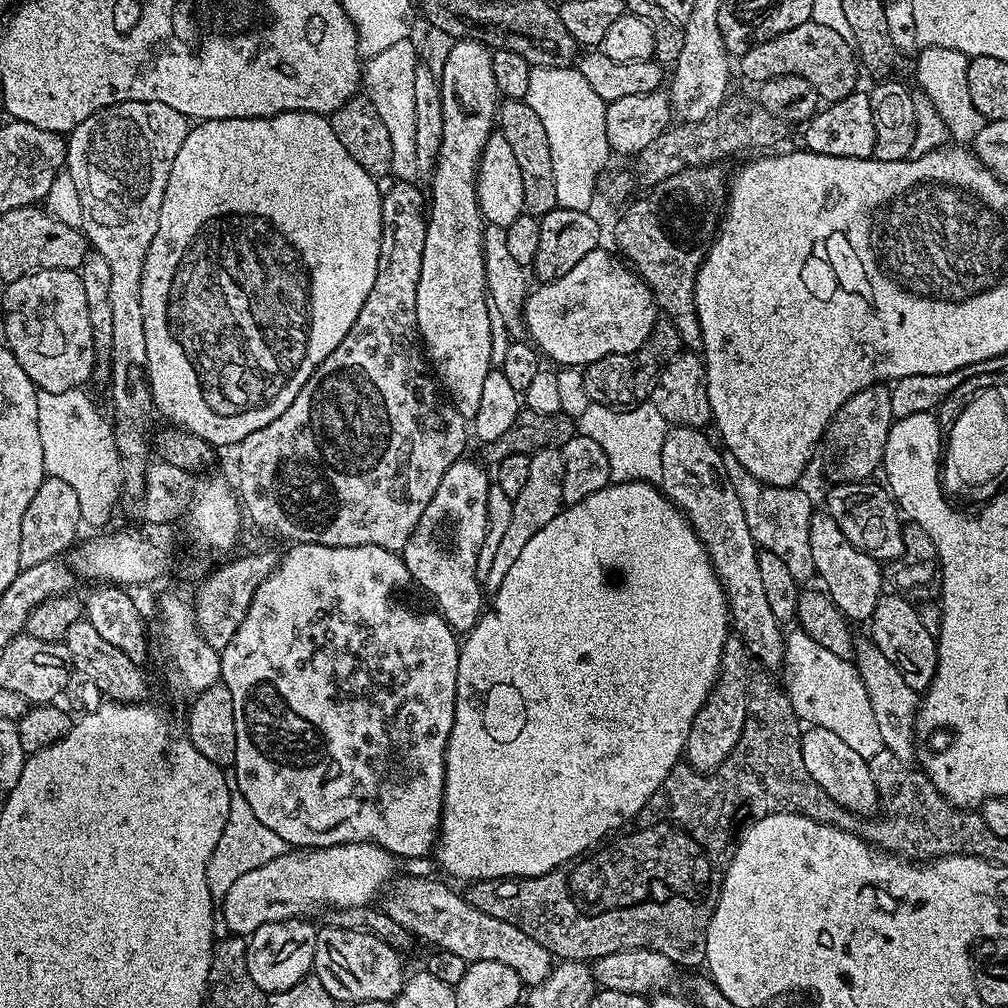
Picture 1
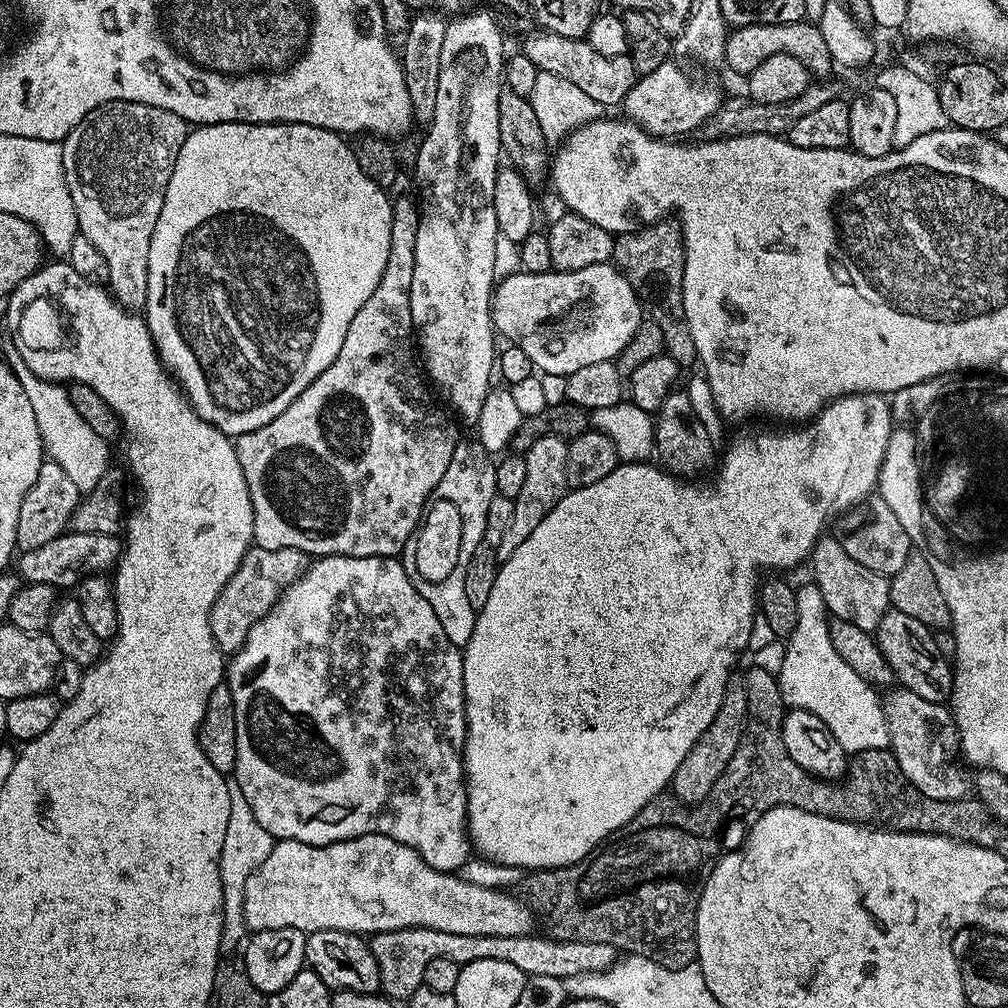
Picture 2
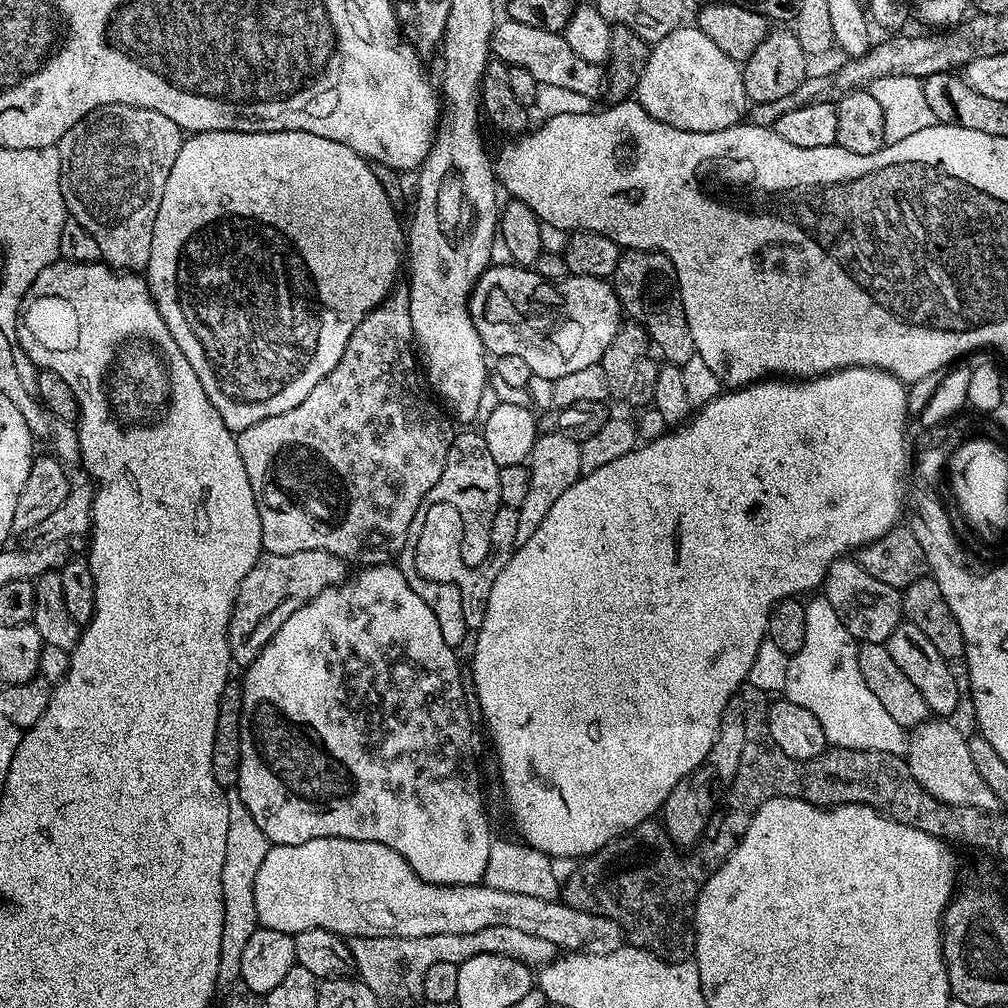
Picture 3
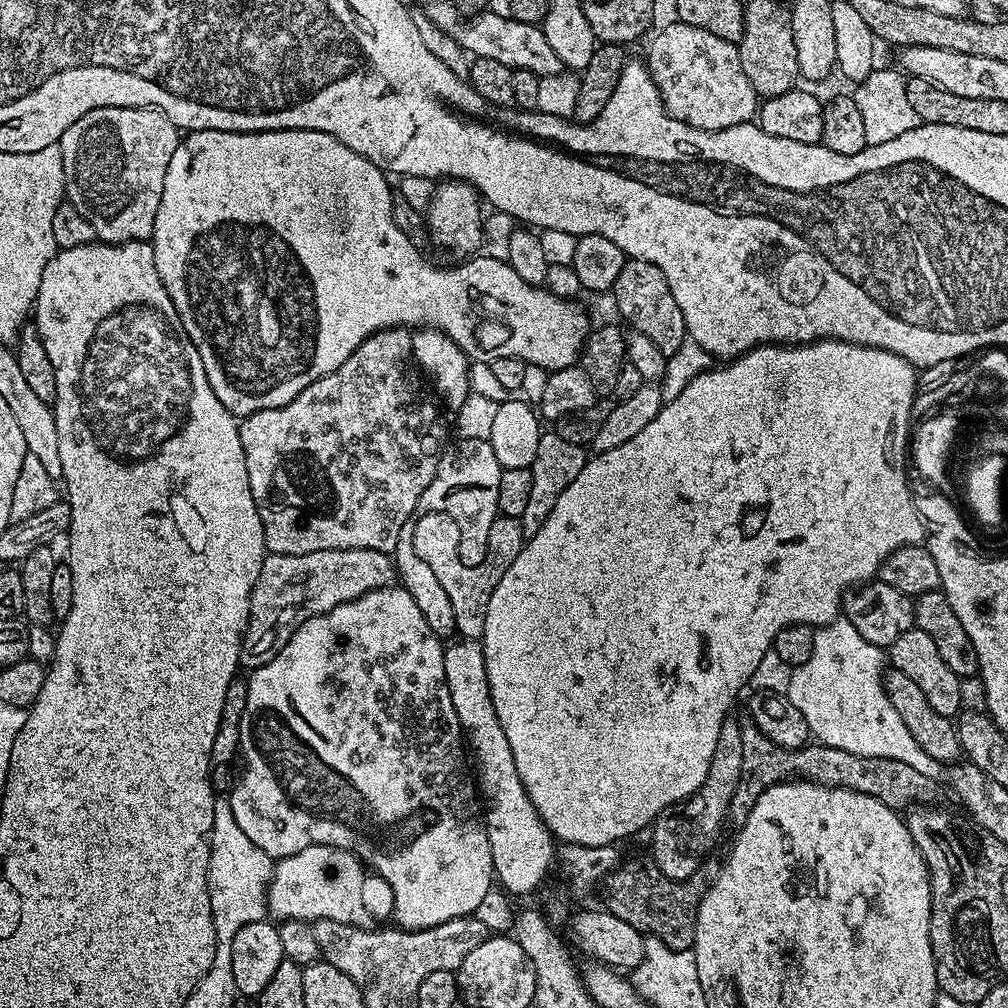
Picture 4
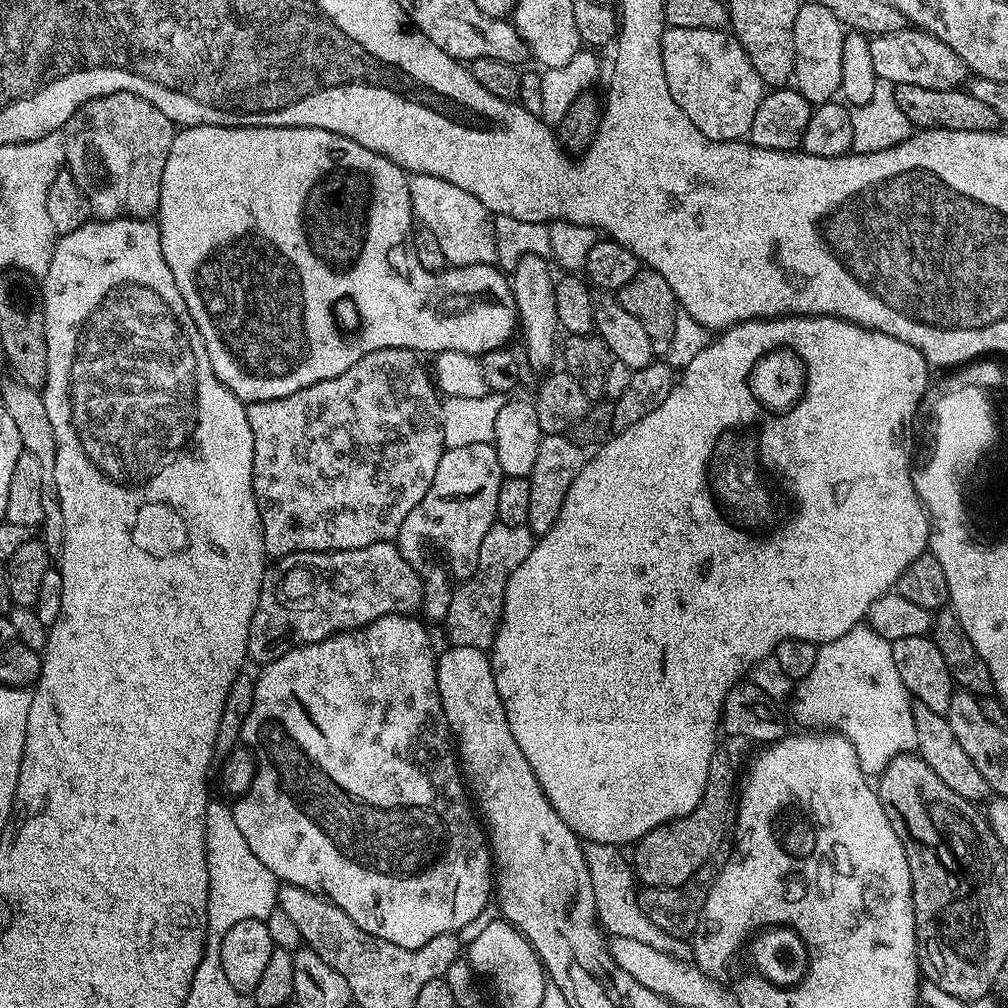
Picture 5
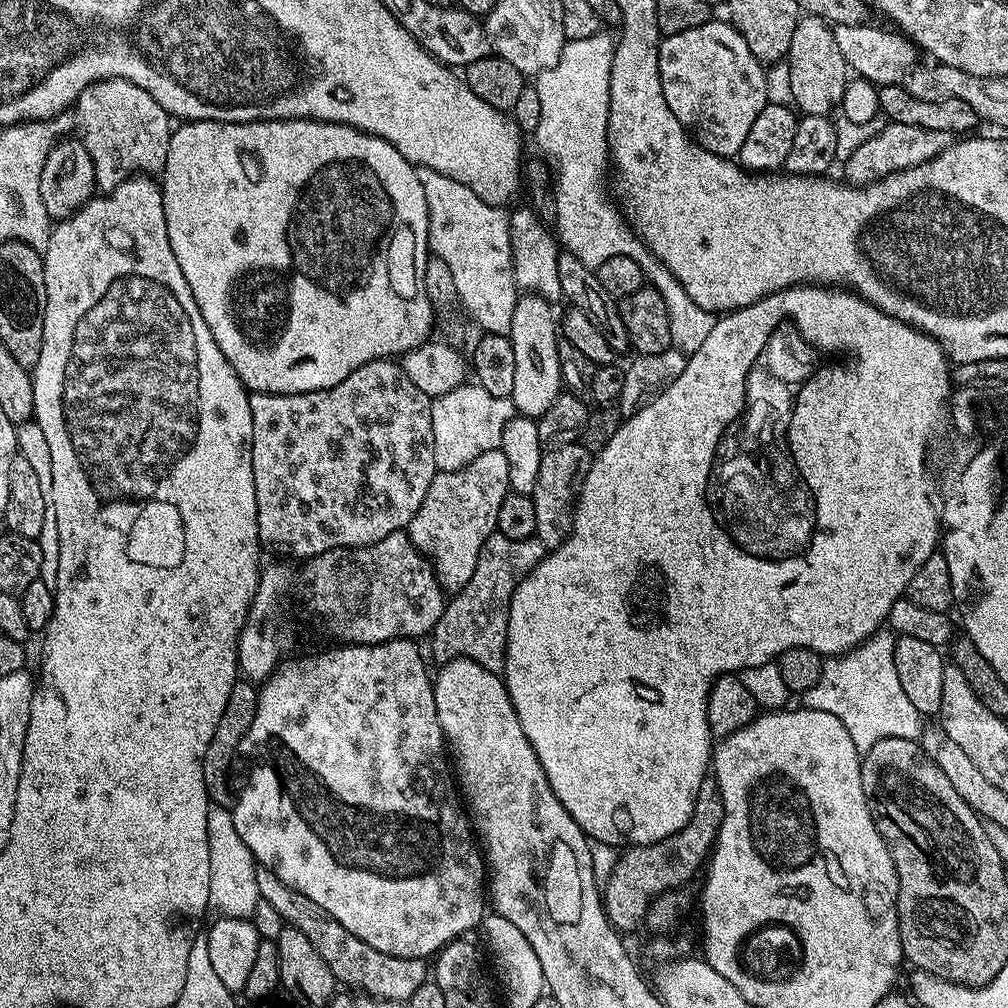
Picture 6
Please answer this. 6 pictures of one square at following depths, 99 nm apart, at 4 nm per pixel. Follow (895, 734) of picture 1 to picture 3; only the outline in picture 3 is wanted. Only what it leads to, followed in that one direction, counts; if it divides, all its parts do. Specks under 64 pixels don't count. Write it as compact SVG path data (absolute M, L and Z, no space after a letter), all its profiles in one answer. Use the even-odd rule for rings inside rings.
M929 718L907 733L906 759L910 774L914 774L916 781L942 802L974 806L989 814L999 813L998 797L990 786L986 786L982 774L978 774L974 766L974 758L970 758L969 737L963 736L952 723L948 718Z

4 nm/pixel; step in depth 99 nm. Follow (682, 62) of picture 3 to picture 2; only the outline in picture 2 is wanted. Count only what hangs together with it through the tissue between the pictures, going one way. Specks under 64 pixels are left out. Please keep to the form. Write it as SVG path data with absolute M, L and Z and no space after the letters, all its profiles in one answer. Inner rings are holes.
M668 59L658 70L643 73L636 85L626 94L622 105L623 115L645 128L652 136L661 138L684 138L687 132L703 129L704 123L720 109L722 95L716 88L707 88L695 80L675 59Z

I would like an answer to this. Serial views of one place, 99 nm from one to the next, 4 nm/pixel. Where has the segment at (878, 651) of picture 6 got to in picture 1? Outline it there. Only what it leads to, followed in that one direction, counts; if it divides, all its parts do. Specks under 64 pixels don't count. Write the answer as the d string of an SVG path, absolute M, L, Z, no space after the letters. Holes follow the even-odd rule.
M793 630L787 633L784 641L783 672L788 697L801 721L809 720L809 725L838 734L846 746L862 754L866 761L884 748L866 686L862 686L862 678L852 660L830 654L830 650L826 650L826 646L818 646L810 634Z

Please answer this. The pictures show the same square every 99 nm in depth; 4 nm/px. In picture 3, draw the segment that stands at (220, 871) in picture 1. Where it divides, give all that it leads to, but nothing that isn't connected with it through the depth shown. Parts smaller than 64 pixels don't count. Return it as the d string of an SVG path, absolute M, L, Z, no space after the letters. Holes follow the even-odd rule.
M232 790L227 793L230 806L230 830L226 830L226 862L222 862L222 894L224 895L224 921L222 922L222 950L220 963L238 970L242 966L242 950L250 938L254 938L256 929L260 927L258 910L254 910L254 878L258 878L258 866L262 866L262 858L266 858L270 841L262 830L258 830L258 822L250 818L250 810L242 802L239 791Z

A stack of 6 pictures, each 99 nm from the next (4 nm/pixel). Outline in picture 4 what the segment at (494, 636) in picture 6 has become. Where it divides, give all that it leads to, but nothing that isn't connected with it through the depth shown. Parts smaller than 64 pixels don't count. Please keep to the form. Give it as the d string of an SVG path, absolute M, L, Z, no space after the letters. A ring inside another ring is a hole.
M497 515L494 523L490 526L488 535L488 549L482 553L481 564L472 564L465 567L468 576L464 576L464 584L456 584L452 588L450 606L454 606L454 622L456 632L466 640L480 640L486 626L486 610L490 606L490 594L494 594L494 586L510 570L510 562L518 558L518 554L524 548L526 537L519 519L514 516Z

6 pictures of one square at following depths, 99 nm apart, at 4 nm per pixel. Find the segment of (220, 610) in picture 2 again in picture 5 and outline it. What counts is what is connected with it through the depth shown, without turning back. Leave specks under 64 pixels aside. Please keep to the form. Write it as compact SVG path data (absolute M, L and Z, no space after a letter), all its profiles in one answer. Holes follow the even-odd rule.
M378 542L377 544L371 544L370 546L366 546L365 548L351 548L350 550L342 550L341 552L337 552L335 550L330 552L291 552L289 556L281 556L279 559L275 561L276 564L267 569L264 574L264 581L262 582L262 590L260 591L260 604L256 607L256 613L254 614L254 618L252 619L252 625L250 626L250 634L248 635L248 654L249 657L254 661L257 660L257 665L263 666L271 662L271 660L277 660L282 654L286 654L295 644L303 646L306 644L313 644L314 642L318 642L319 640L325 640L328 636L334 636L337 632L351 632L357 628L364 628L370 622L374 622L378 618L382 618L383 616L406 616L409 614L416 614L421 611L422 605L424 603L424 584L420 580L420 575L416 573L414 570L414 566L410 566L410 562L406 562L406 558L402 558L402 554L400 553L400 549L396 547L395 543L392 542Z

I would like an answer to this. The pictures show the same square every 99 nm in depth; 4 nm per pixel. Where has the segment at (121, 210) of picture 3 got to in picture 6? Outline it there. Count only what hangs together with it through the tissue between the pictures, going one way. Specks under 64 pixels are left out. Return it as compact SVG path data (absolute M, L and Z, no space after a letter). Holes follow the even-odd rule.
M108 78L82 90L74 105L74 128L94 164L96 187L107 194L131 176L163 173L174 124L166 109L158 106L142 86L122 78Z

